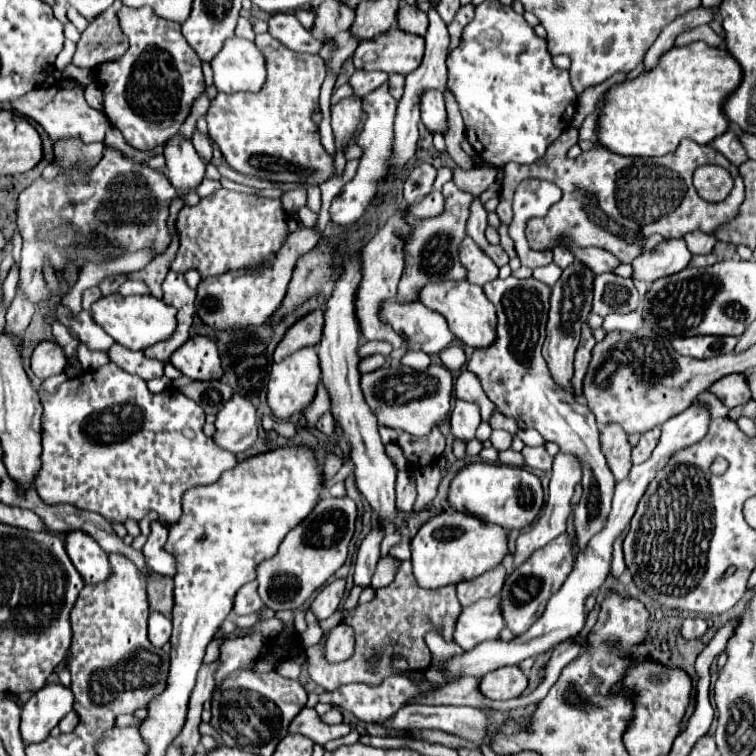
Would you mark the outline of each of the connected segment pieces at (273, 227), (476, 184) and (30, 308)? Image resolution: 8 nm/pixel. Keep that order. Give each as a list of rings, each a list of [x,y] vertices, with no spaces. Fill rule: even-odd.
[[[218,189],[210,197],[200,199],[194,207],[184,207],[178,213],[176,225],[180,249],[170,267],[178,273],[198,269],[202,277],[220,275],[230,269],[256,267],[260,261],[268,261],[288,235],[286,213],[280,201],[250,197],[228,189]]]
[[[474,167],[470,171],[464,171],[464,169],[454,169],[454,183],[472,193],[474,197],[482,195],[496,179],[496,171],[492,167]]]
[[[16,291],[16,299],[12,301],[6,313],[6,333],[22,341],[24,331],[28,329],[28,323],[32,319],[32,313],[34,313],[34,305],[26,301],[20,291]]]

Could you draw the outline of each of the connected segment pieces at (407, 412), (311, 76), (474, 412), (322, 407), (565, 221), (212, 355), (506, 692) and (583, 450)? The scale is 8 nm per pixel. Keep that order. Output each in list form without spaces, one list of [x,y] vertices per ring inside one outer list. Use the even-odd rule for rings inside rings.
[[[400,365],[398,369],[376,369],[360,379],[362,393],[372,413],[378,417],[378,425],[406,431],[414,437],[426,437],[434,425],[440,427],[450,411],[454,401],[454,379],[452,373],[442,365],[430,365],[422,371]]]
[[[256,35],[258,49],[266,57],[268,79],[262,91],[258,93],[234,93],[234,95],[216,95],[210,103],[206,113],[208,133],[224,153],[226,163],[244,175],[252,175],[258,179],[266,179],[272,183],[306,183],[306,185],[320,185],[336,175],[334,157],[326,153],[320,143],[320,129],[314,123],[312,115],[318,109],[320,101],[320,87],[324,79],[324,59],[320,55],[304,55],[286,49],[278,43],[272,35]]]
[[[456,399],[454,411],[452,411],[452,421],[450,421],[450,431],[456,439],[470,441],[476,435],[478,425],[482,423],[480,419],[480,407],[478,403]]]
[[[320,383],[318,385],[318,391],[316,391],[316,397],[314,397],[312,405],[310,405],[310,409],[304,413],[304,417],[308,419],[308,425],[310,427],[314,427],[314,423],[318,421],[318,417],[330,409],[330,397],[326,393],[328,393],[326,387]]]
[[[570,127],[566,129],[566,133],[562,133],[562,137],[558,137],[558,141],[554,141],[554,145],[550,145],[550,149],[546,151],[546,157],[542,157],[542,161],[536,161],[534,165],[506,165],[504,167],[506,175],[504,175],[504,183],[502,183],[500,205],[496,207],[496,213],[500,215],[500,219],[504,223],[510,221],[512,187],[516,187],[526,175],[532,175],[532,177],[538,177],[538,179],[548,179],[548,181],[556,183],[562,189],[562,199],[552,205],[548,215],[528,223],[526,235],[528,235],[528,243],[530,243],[532,249],[540,249],[540,251],[542,249],[552,249],[552,245],[556,245],[560,239],[566,239],[570,245],[576,245],[576,247],[606,249],[606,251],[614,253],[622,263],[630,263],[642,251],[642,237],[648,237],[652,233],[664,233],[664,235],[670,235],[672,239],[680,239],[688,231],[712,233],[720,223],[736,217],[738,207],[744,201],[744,183],[742,183],[742,177],[738,175],[738,169],[724,155],[720,155],[716,149],[712,149],[710,145],[698,145],[698,143],[692,141],[692,145],[678,145],[678,149],[674,153],[666,153],[662,157],[650,157],[650,161],[646,161],[646,159],[636,161],[636,157],[618,157],[618,155],[610,153],[608,149],[602,149],[600,145],[596,145],[592,151],[584,151],[576,159],[568,159],[568,155],[566,155],[568,153],[568,131],[570,131]],[[700,165],[732,167],[734,189],[726,197],[726,201],[706,203],[704,199],[698,197],[698,193],[692,185],[692,173]],[[590,209],[592,211],[602,209],[602,213],[606,215],[606,221],[602,225],[596,223],[590,217]],[[598,229],[602,229],[602,233],[610,233],[610,241],[602,241],[602,237],[598,237]]]
[[[206,335],[190,337],[182,347],[174,351],[170,363],[186,377],[196,381],[210,381],[222,375],[218,349],[214,341]]]
[[[510,665],[510,667],[500,667],[496,671],[486,673],[480,681],[480,691],[488,699],[506,701],[506,699],[520,697],[526,685],[528,685],[526,675],[516,665]]]
[[[510,275],[506,279],[494,279],[486,283],[484,293],[496,307],[496,341],[490,347],[474,349],[466,367],[480,377],[484,393],[500,409],[502,415],[514,417],[520,427],[532,425],[542,433],[546,441],[554,441],[562,453],[580,459],[582,497],[574,507],[574,527],[578,547],[586,547],[586,541],[590,541],[590,537],[598,533],[598,529],[602,529],[610,513],[614,477],[600,449],[600,429],[594,421],[594,415],[590,413],[590,409],[586,409],[586,403],[576,401],[574,395],[556,385],[542,357],[550,287],[536,279],[518,281],[514,275]]]

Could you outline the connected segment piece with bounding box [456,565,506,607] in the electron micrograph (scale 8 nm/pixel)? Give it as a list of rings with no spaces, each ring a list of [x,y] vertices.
[[[496,565],[494,569],[474,577],[474,579],[458,583],[456,585],[458,601],[462,607],[468,607],[468,605],[476,603],[478,599],[492,597],[492,595],[500,593],[504,581],[506,581],[506,569],[504,569],[504,565]]]

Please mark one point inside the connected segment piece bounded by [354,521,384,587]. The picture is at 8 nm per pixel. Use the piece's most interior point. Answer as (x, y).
(369, 553)

